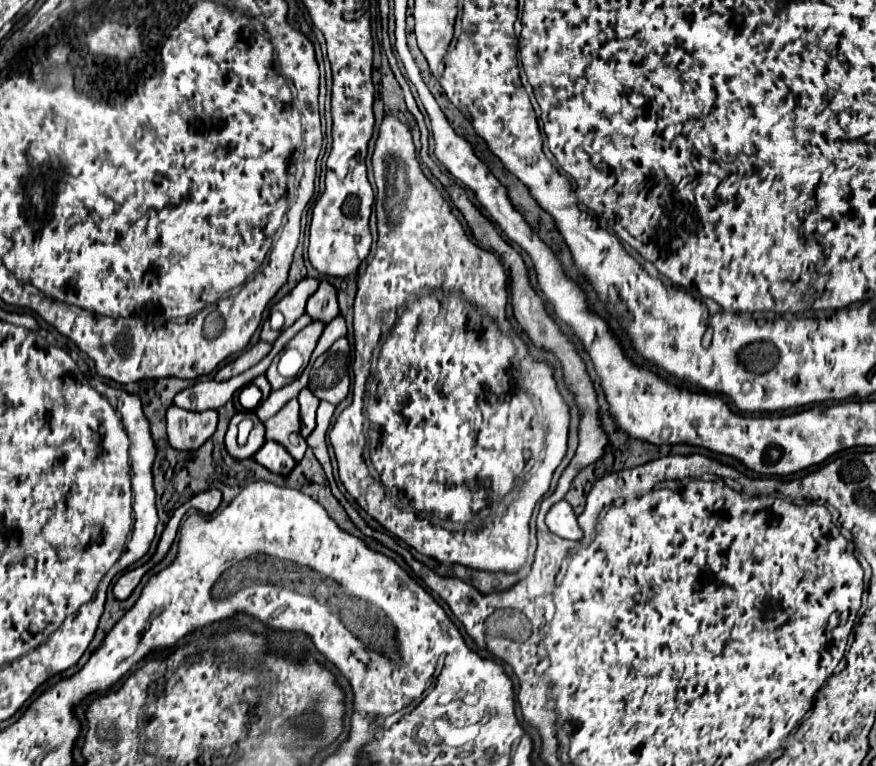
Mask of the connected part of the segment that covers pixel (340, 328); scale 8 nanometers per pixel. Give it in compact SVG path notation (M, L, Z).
M339 315L337 319L333 319L331 323L327 323L327 325L325 325L325 331L323 331L321 339L317 341L317 347L315 347L313 355L311 355L311 359L317 359L317 355L325 353L325 351L327 351L327 349L337 341L337 339L345 337L345 333L347 333L345 319L341 319L341 315Z

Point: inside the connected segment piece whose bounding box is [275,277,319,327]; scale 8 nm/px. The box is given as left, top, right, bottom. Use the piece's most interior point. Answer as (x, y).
(293, 306)

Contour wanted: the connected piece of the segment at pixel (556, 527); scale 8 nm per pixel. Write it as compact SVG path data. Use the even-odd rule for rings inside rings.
M567 501L555 503L555 505L551 507L551 511L549 511L549 515L547 515L545 521L547 521L547 527L549 527L555 535L559 535L559 537L563 537L563 539L581 541L581 537L583 537L583 531L581 531L581 527L579 527L579 523L577 523L577 515L573 513L573 509L569 507Z

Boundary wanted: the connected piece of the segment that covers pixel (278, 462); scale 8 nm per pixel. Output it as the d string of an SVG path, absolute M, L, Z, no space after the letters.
M265 441L265 445L253 455L253 459L265 469L279 475L287 475L295 467L295 459L285 451L285 447L275 441Z

